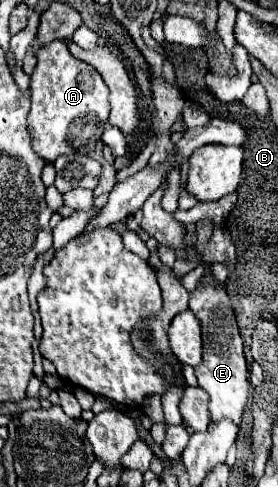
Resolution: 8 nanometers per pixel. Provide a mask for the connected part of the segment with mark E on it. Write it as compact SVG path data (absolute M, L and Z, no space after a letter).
M206 268L194 292L190 292L188 308L200 320L202 326L202 342L204 342L204 360L196 366L198 384L210 394L210 416L212 420L230 418L236 424L242 420L244 406L248 402L248 366L242 350L242 338L236 326L234 310L230 304L230 296L226 292L226 284L210 278L212 270Z

